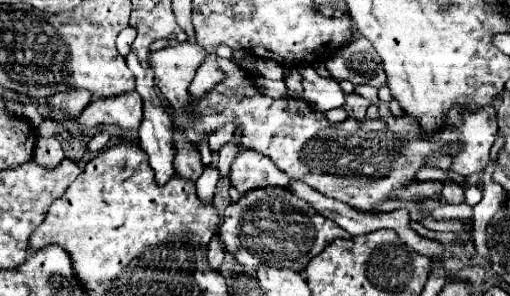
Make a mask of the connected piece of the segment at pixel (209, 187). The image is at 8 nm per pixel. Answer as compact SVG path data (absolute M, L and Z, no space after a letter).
M206 167L202 177L196 181L196 193L200 193L200 197L204 197L202 201L212 201L214 199L214 191L216 191L216 183L218 183L220 175L214 167Z

